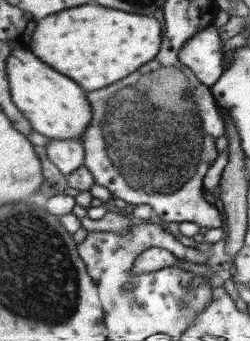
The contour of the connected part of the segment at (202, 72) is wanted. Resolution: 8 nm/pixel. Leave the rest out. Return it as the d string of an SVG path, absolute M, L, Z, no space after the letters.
M213 25L206 26L204 30L190 36L190 40L186 40L186 44L178 50L178 59L182 65L190 68L202 83L211 87L226 70L222 66L223 43L218 29Z

